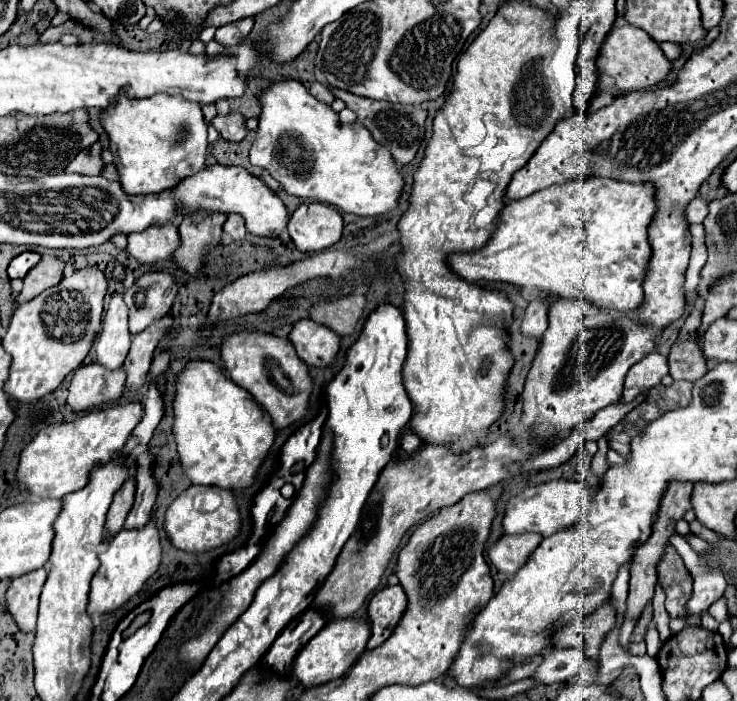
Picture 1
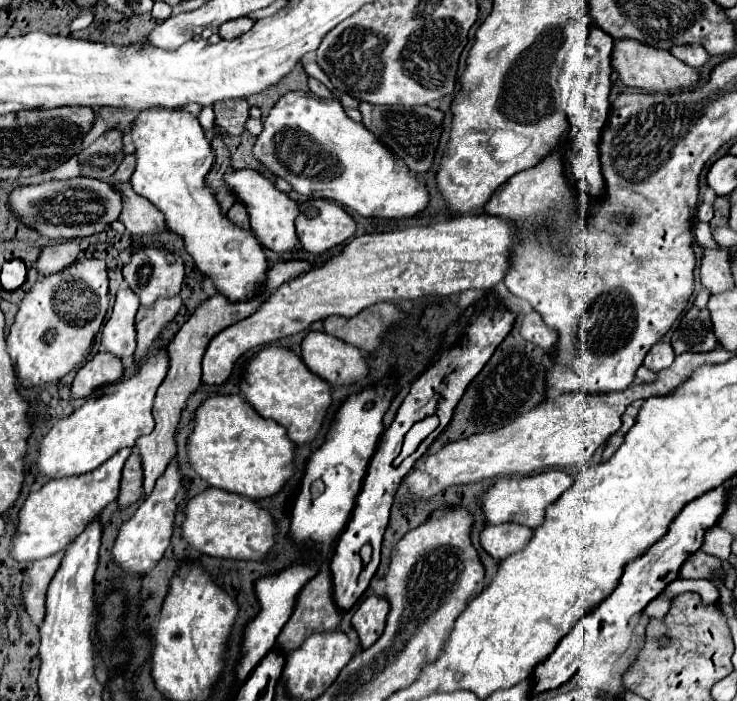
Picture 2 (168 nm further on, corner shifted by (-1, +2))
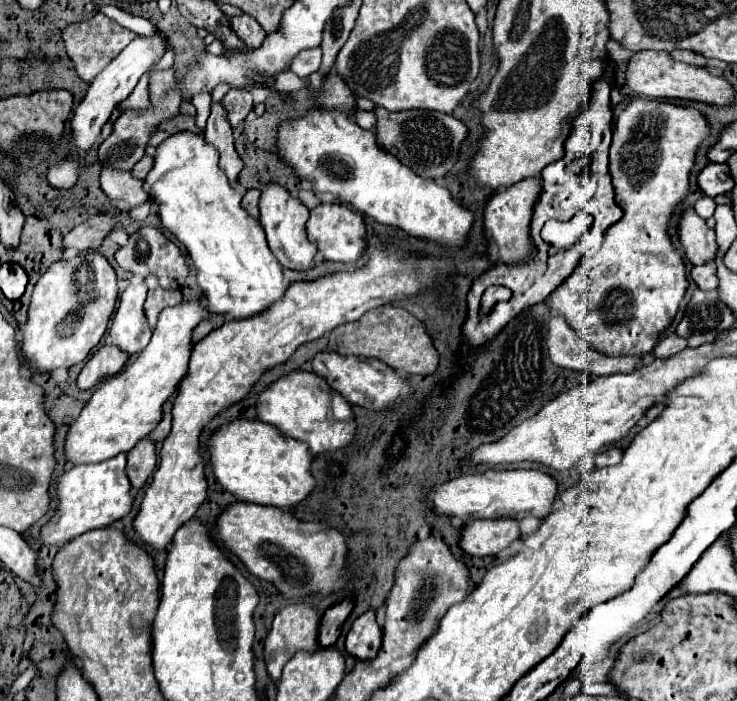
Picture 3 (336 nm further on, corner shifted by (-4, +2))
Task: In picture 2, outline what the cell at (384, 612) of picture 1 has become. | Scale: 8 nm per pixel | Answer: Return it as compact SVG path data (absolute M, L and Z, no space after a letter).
M378 595L364 597L364 601L360 603L358 611L352 617L352 627L360 635L362 649L374 645L376 639L382 635L388 613L390 613L390 605L384 597Z

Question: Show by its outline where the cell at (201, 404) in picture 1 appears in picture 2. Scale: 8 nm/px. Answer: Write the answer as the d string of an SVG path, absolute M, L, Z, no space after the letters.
M216 393L206 397L200 407L194 413L194 429L186 441L188 447L188 461L192 469L208 481L212 487L244 495L248 499L262 499L278 493L282 485L292 477L294 473L294 443L288 439L286 429L278 425L276 421L260 417L252 405L246 403L242 395L224 395Z

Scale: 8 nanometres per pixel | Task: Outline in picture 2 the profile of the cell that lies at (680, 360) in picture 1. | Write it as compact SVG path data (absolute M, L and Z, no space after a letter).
M692 307L680 321L678 329L672 335L672 347L676 355L692 351L692 353L708 353L718 347L718 341L712 333L712 323L708 309Z

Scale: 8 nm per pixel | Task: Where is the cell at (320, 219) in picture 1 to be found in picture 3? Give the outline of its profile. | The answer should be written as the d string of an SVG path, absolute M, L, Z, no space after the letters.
M329 203L329 205L319 205L311 211L309 221L307 221L307 237L311 243L319 247L319 253L327 261L341 261L341 263L353 263L361 257L365 249L365 225L363 225L363 215L353 211L347 205L341 203Z

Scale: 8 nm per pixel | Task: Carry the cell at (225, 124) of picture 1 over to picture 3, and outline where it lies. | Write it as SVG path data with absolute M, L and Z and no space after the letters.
M231 89L225 97L223 97L223 105L227 109L227 119L229 123L235 127L239 125L247 113L253 109L253 97L249 89Z

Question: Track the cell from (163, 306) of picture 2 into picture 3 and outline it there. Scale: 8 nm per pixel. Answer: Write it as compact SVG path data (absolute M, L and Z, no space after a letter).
M149 275L145 279L145 283L149 285L149 295L147 295L147 301L145 301L145 315L149 319L149 325L155 327L161 309L165 309L167 305L177 305L183 299L181 299L179 289L161 289L161 285L157 285L153 275Z

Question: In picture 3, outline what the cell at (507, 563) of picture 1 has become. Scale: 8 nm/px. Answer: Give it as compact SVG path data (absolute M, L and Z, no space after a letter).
M477 519L461 529L459 547L475 557L497 555L519 537L515 519Z

